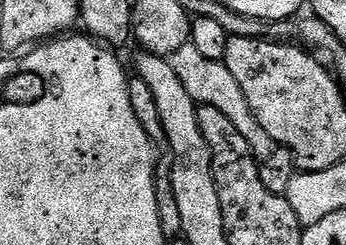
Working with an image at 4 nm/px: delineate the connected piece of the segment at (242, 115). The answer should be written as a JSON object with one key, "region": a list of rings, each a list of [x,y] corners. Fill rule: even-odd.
{"region":[[[188,43],[179,46],[179,50],[175,50],[171,63],[176,77],[179,78],[179,82],[183,82],[184,89],[187,90],[187,94],[191,94],[193,101],[199,106],[206,104],[227,114],[227,118],[231,118],[231,122],[235,122],[235,130],[239,130],[239,134],[243,134],[247,146],[251,146],[253,155],[257,157],[258,161],[266,160],[273,153],[275,145],[271,134],[267,134],[267,130],[263,130],[263,126],[259,126],[255,114],[251,114],[251,110],[247,106],[247,98],[243,98],[243,90],[239,90],[239,82],[235,82],[235,77],[231,75],[231,70],[227,70],[224,62],[203,58],[203,54],[199,54],[199,50],[195,50],[195,46]]]}

